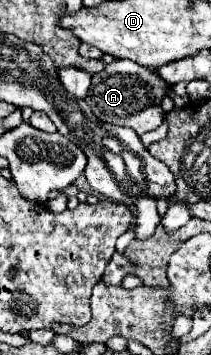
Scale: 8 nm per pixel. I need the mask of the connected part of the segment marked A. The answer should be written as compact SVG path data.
M118 59L110 63L104 73L92 77L92 87L86 97L86 103L90 105L92 113L112 125L132 127L138 135L144 135L152 129L158 129L162 123L162 107L160 101L164 97L164 89L168 85L146 67L140 67L138 63L132 63L128 59Z

